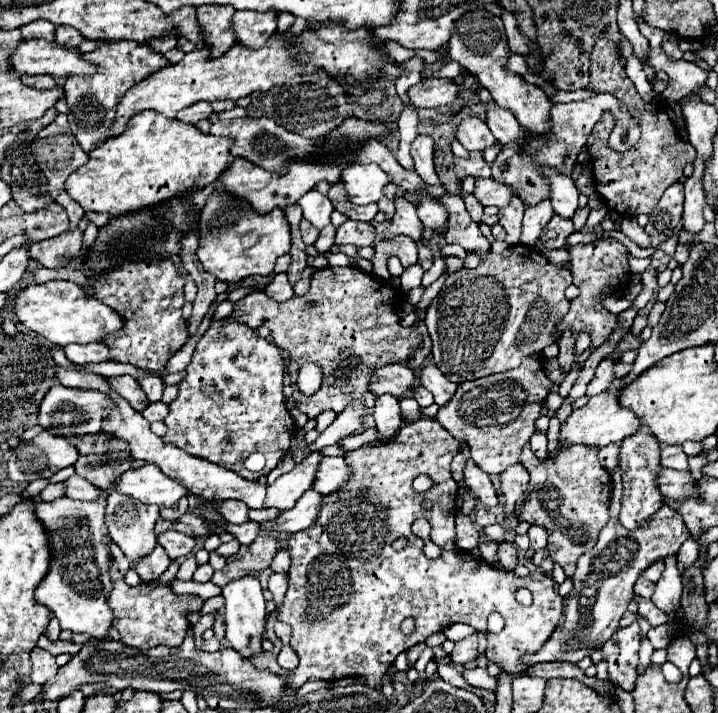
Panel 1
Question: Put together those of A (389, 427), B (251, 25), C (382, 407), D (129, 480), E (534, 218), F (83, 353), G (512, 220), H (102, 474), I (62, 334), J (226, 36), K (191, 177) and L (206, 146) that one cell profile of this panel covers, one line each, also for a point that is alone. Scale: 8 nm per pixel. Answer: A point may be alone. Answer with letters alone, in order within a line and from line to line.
A C
B
D
E
F
G
H
I
J
K L

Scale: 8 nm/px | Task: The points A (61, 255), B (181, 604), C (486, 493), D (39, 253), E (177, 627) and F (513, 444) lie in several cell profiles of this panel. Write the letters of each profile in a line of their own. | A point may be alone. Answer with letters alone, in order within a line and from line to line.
A D
B E
C
F

